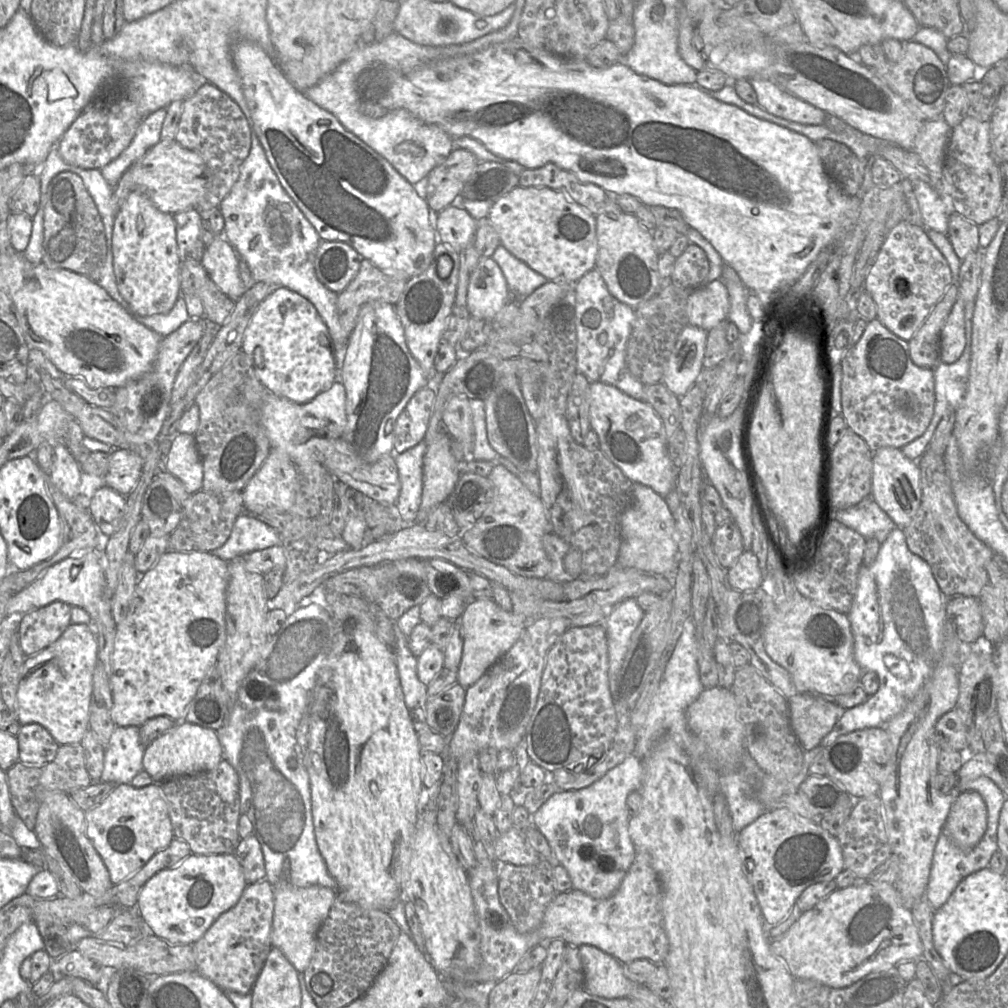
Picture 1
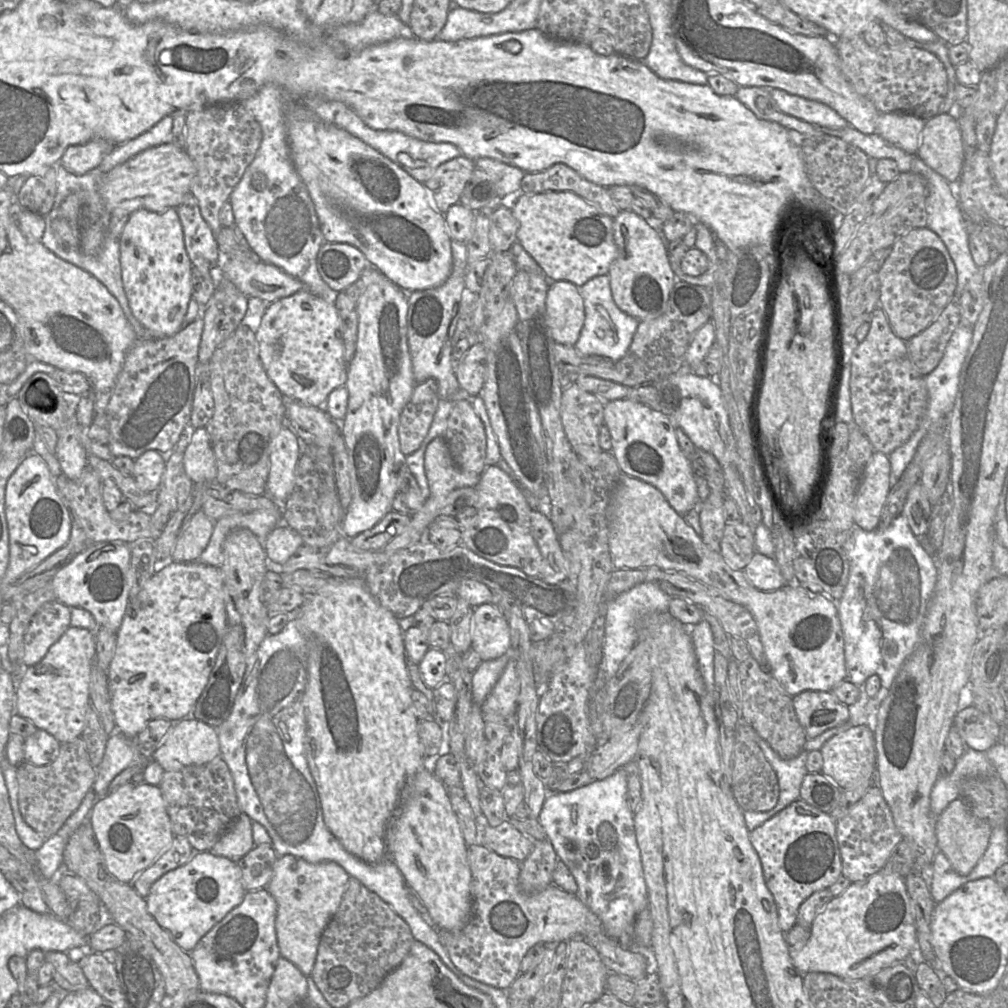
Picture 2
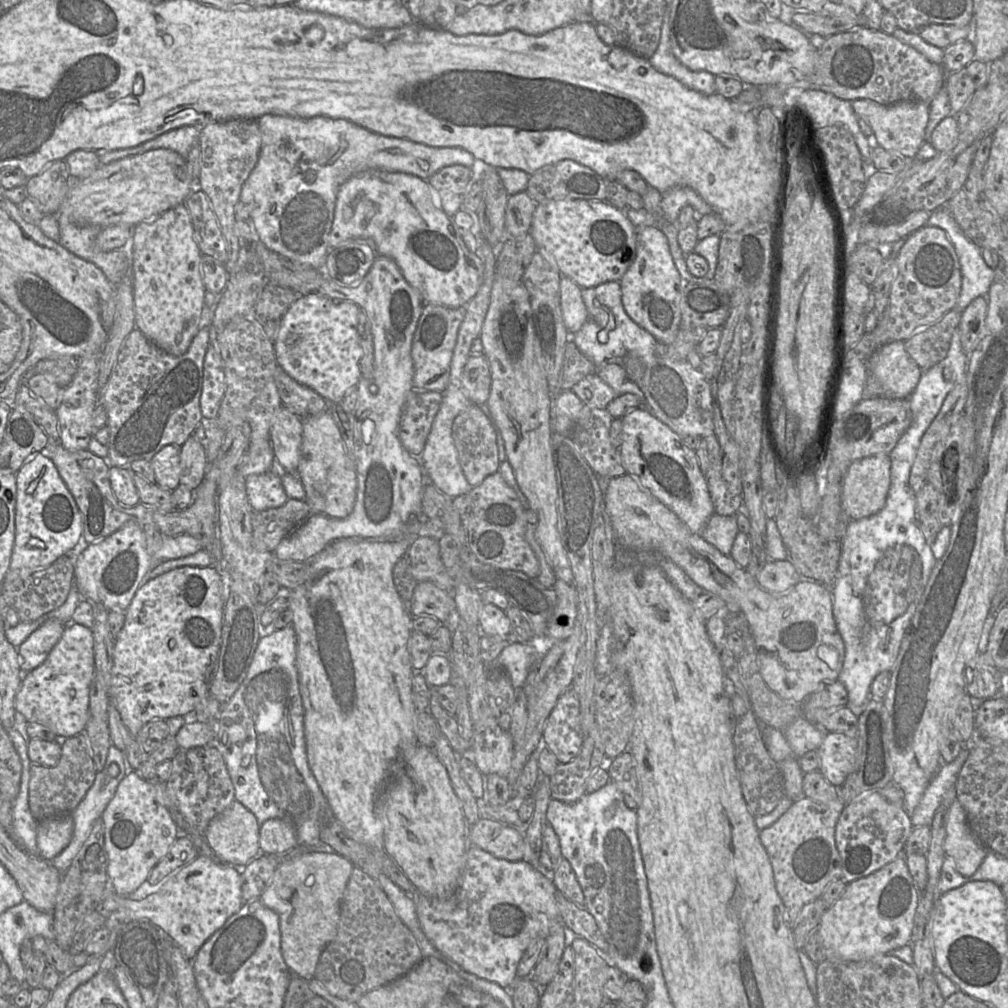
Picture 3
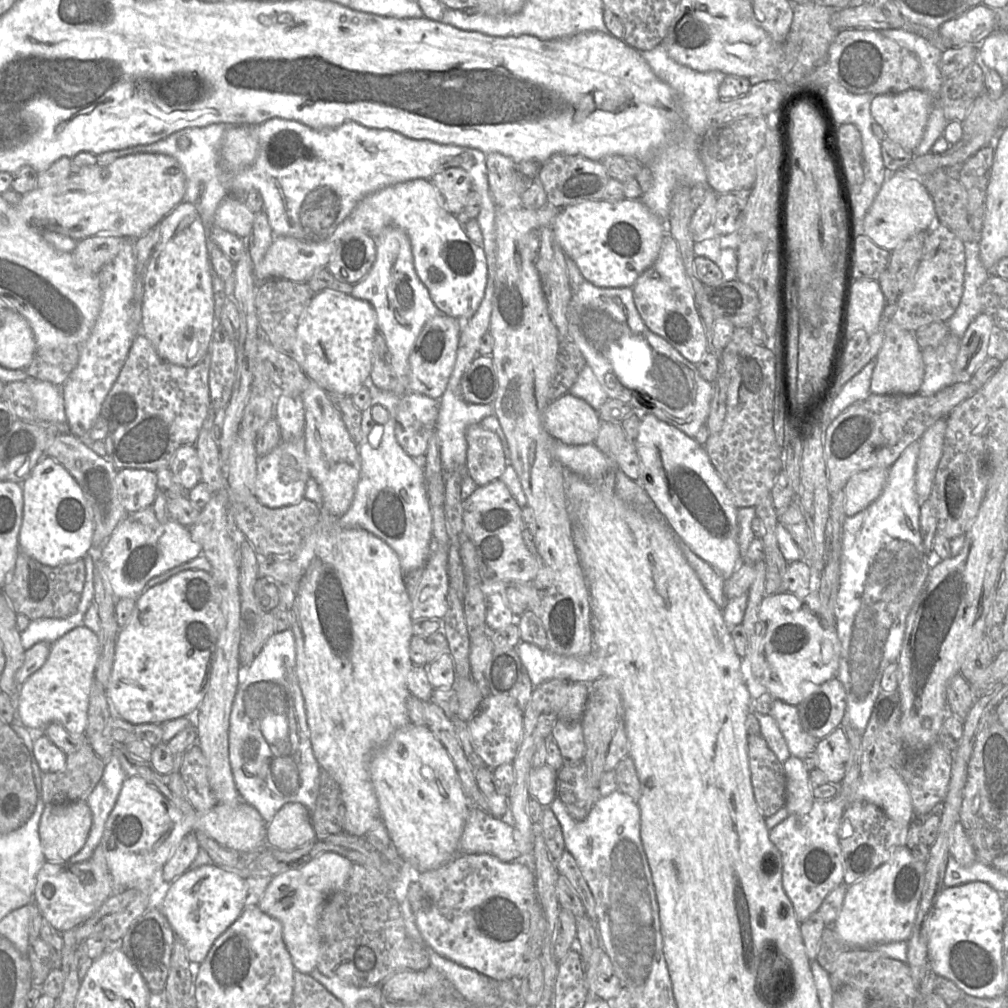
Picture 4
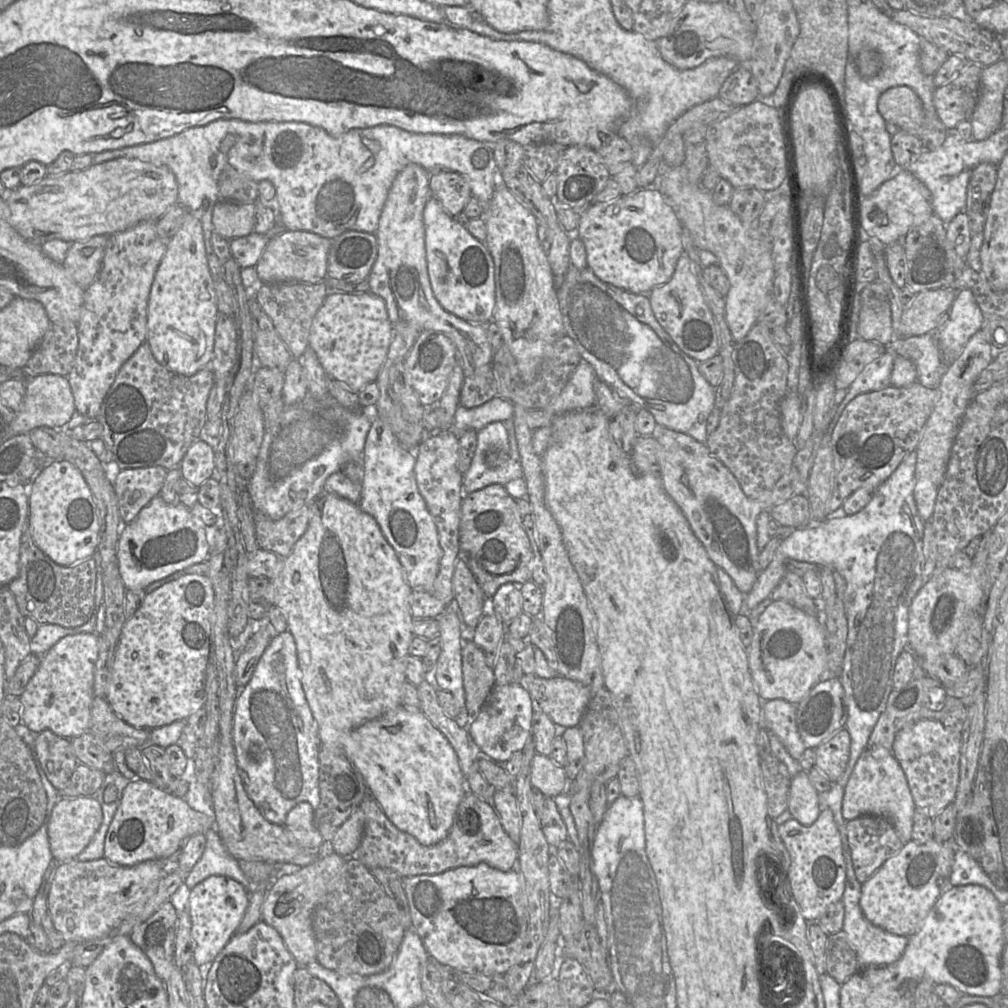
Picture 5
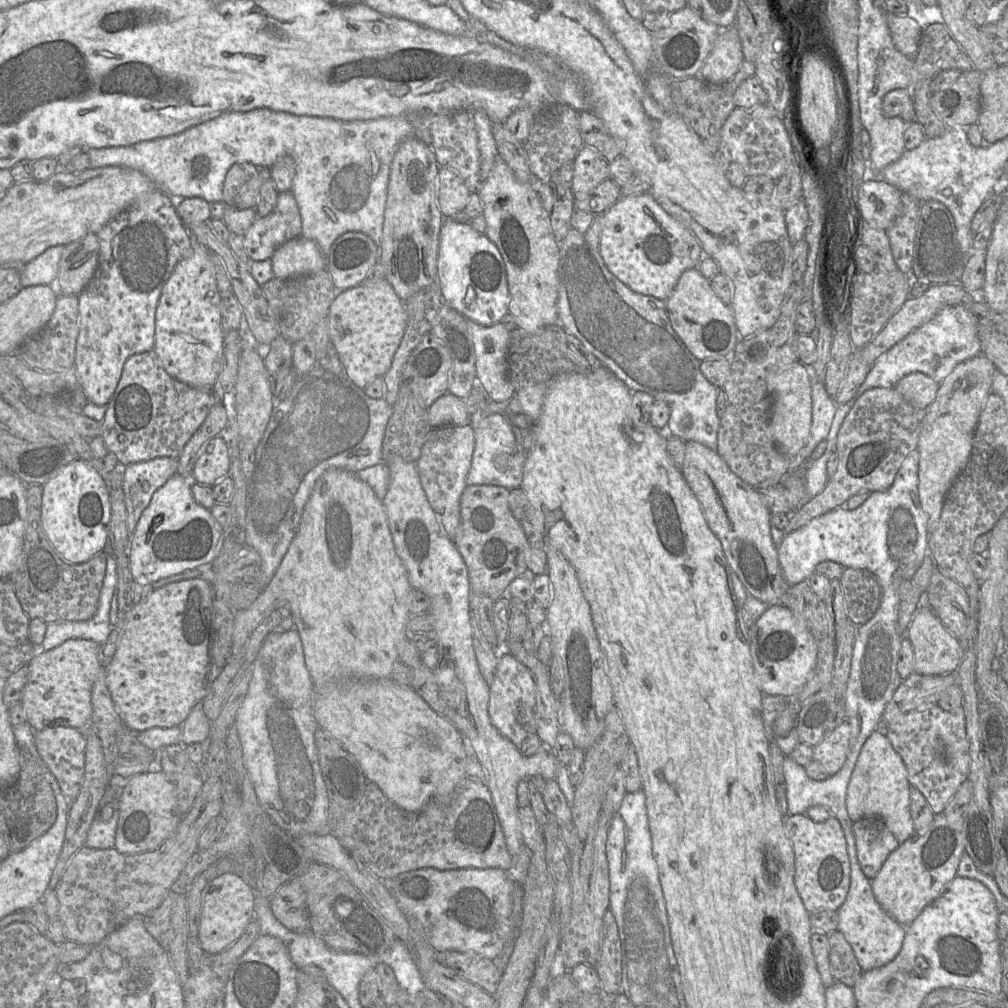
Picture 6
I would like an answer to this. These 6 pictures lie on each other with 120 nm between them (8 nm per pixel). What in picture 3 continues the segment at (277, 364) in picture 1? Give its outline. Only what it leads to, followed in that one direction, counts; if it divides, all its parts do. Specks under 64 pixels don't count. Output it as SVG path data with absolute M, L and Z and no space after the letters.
M319 292L299 296L281 319L273 341L276 362L291 378L314 390L327 402L340 402L362 378L360 360L363 350L357 331L360 307L350 301L332 299Z

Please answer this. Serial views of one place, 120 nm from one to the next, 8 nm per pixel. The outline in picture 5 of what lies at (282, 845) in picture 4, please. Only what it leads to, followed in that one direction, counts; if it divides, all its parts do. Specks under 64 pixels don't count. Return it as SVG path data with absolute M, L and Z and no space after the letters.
M300 802L288 812L284 822L297 843L305 848L319 848L325 843L314 824L314 812L308 802Z

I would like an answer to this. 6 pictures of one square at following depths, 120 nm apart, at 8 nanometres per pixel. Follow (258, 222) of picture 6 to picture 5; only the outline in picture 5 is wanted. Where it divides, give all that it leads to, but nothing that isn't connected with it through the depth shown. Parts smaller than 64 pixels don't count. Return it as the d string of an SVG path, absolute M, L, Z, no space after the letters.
M277 223L267 234L251 232L246 236L230 240L232 258L241 268L255 267L268 242L283 230L284 227Z

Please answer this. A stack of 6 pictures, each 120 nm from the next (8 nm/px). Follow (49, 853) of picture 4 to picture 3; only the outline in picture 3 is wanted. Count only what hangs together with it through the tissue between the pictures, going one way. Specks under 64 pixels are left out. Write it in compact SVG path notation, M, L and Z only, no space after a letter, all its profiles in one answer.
M72 813L37 822L37 847L39 856L46 860L52 860L71 841L74 831Z

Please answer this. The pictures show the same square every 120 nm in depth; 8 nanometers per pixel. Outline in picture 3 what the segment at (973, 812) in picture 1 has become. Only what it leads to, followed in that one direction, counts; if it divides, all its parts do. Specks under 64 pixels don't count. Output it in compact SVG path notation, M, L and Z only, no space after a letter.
M958 800L948 809L943 847L945 855L954 861L956 870L965 877L978 870L988 852L971 830Z

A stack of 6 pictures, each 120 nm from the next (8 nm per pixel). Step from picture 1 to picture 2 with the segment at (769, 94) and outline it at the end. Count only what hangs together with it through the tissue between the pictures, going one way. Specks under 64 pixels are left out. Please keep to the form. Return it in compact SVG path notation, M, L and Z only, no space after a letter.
M777 88L770 89L770 94L779 111L800 120L836 129L848 125L834 109L822 102L793 95Z

